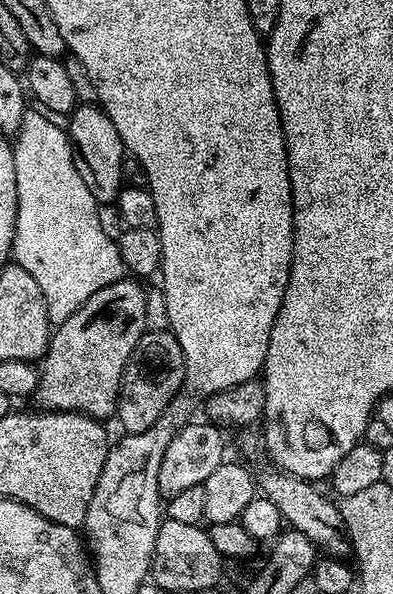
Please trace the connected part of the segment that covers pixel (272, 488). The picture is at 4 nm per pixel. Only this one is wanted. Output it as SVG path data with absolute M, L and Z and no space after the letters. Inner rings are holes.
M265 465L256 471L256 487L259 492L276 509L280 509L282 518L287 528L304 533L308 541L314 543L319 552L336 559L346 559L351 554L350 534L344 525L339 504L329 503L320 492L317 491L313 482L298 479L289 475L287 471L280 471L273 465Z

